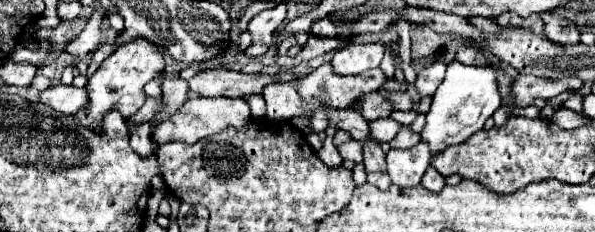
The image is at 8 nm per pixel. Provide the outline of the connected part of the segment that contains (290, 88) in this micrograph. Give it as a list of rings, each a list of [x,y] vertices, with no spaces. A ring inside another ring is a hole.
[[[330,63],[320,65],[316,71],[312,71],[310,75],[296,79],[296,81],[284,81],[284,83],[270,83],[264,87],[262,97],[266,101],[266,118],[270,121],[286,121],[290,118],[306,113],[312,117],[312,131],[320,133],[326,131],[328,127],[328,117],[322,113],[320,105],[328,105],[328,107],[348,107],[354,99],[358,99],[362,93],[368,91],[378,91],[378,87],[382,87],[386,83],[386,75],[380,67],[370,69],[366,73],[360,73],[356,77],[340,77],[336,73],[332,73]]]

